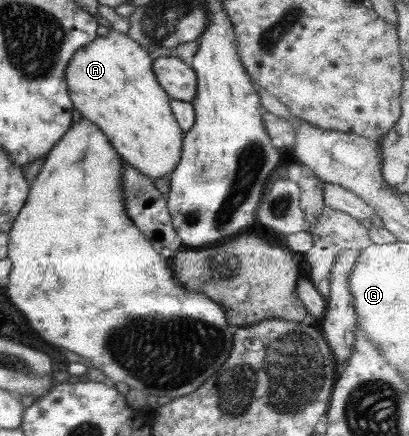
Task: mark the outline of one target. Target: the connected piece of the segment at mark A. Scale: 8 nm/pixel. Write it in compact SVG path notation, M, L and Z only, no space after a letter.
M109 28L109 32L105 36L95 36L91 42L84 44L82 47L76 48L67 61L66 67L63 68L63 78L65 86L67 87L68 97L71 101L72 107L79 112L80 118L88 120L91 124L94 124L105 135L105 138L109 141L109 144L116 150L116 153L120 156L121 161L126 165L135 168L135 171L139 171L141 174L148 176L151 180L157 177L163 176L166 172L173 171L173 168L177 166L180 157L180 148L184 132L178 127L177 121L169 108L168 94L163 92L163 89L157 84L155 75L152 71L152 60L149 58L149 53L143 50L136 42L133 42L126 34L116 32Z

